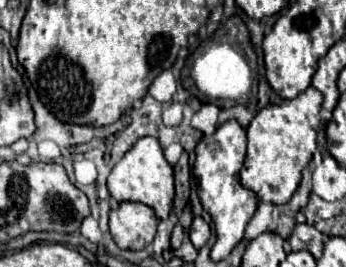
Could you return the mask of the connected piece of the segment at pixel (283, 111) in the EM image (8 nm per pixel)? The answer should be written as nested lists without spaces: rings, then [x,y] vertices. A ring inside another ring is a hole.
[[[309,86],[295,100],[263,108],[247,128],[247,158],[241,168],[241,184],[255,192],[259,202],[287,204],[301,182],[303,168],[317,150],[317,126],[323,94]]]

